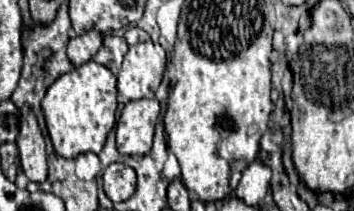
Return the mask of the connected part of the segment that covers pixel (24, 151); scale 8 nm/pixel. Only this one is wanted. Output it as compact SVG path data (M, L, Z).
M30 109L24 113L24 119L20 123L20 133L18 133L16 145L18 145L18 157L20 157L24 175L34 183L46 181L46 177L48 177L46 145L44 145L42 131L38 127L36 115Z

